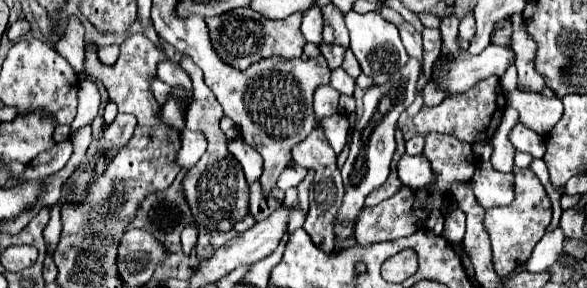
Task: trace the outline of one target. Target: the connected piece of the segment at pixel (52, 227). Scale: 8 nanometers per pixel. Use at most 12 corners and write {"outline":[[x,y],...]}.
{"outline":[[61,203],[51,207],[51,219],[43,231],[51,255],[61,237]]}

